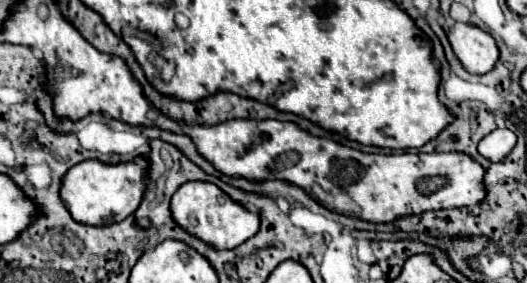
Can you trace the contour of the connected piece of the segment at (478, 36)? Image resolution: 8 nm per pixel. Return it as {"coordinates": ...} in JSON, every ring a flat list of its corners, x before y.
{"coordinates":[[446,18,446,34,458,60,468,72,486,74,496,66,500,50,496,46,496,40,482,28]]}

